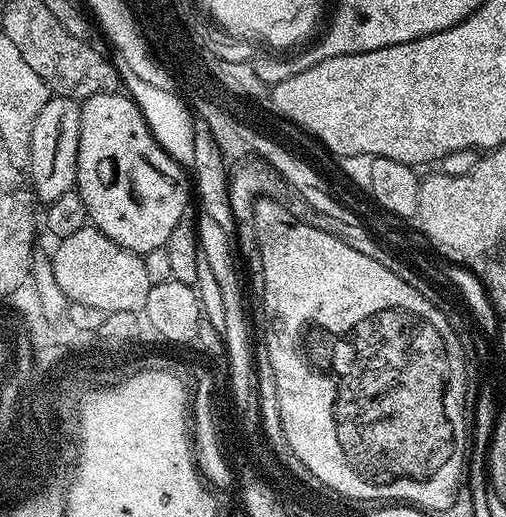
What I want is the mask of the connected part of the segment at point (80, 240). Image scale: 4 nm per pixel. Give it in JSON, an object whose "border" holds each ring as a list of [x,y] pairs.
{"border":[[[92,226],[60,237],[56,244],[51,280],[57,283],[66,301],[83,306],[96,305],[110,312],[135,310],[142,301],[147,301],[146,293],[150,286],[147,266],[138,253],[127,251]]]}

